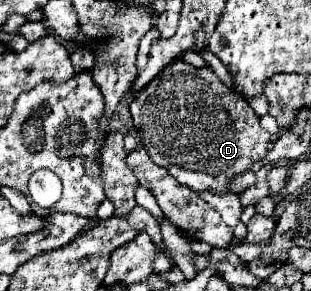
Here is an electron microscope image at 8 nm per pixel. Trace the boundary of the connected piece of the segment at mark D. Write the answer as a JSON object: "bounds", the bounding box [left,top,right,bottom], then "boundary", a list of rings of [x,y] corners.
{"bounds":[130,60,270,192],"boundary":[[[174,60],[134,96],[134,100],[130,102],[130,114],[138,130],[140,146],[146,148],[146,152],[158,166],[168,168],[168,172],[178,178],[178,182],[186,184],[194,192],[226,192],[226,184],[234,174],[250,170],[252,164],[256,160],[262,160],[268,152],[270,132],[260,126],[260,116],[242,96],[238,96],[238,92],[222,84],[222,80],[210,66],[196,68],[182,60]]]}

